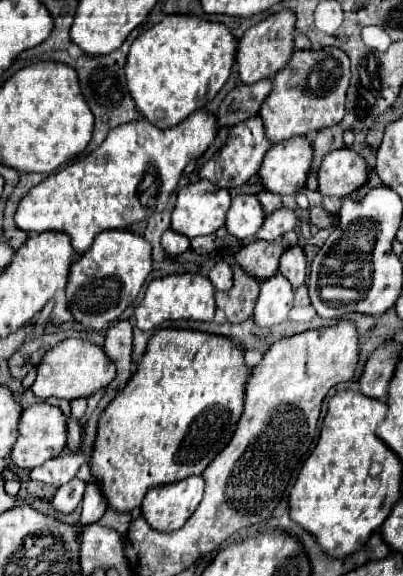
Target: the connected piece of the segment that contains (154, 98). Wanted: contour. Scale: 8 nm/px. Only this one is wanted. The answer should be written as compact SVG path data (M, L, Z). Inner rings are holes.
M165 16L141 34L129 50L125 78L137 110L157 128L173 128L203 108L227 82L235 62L235 38L223 24L195 16Z

